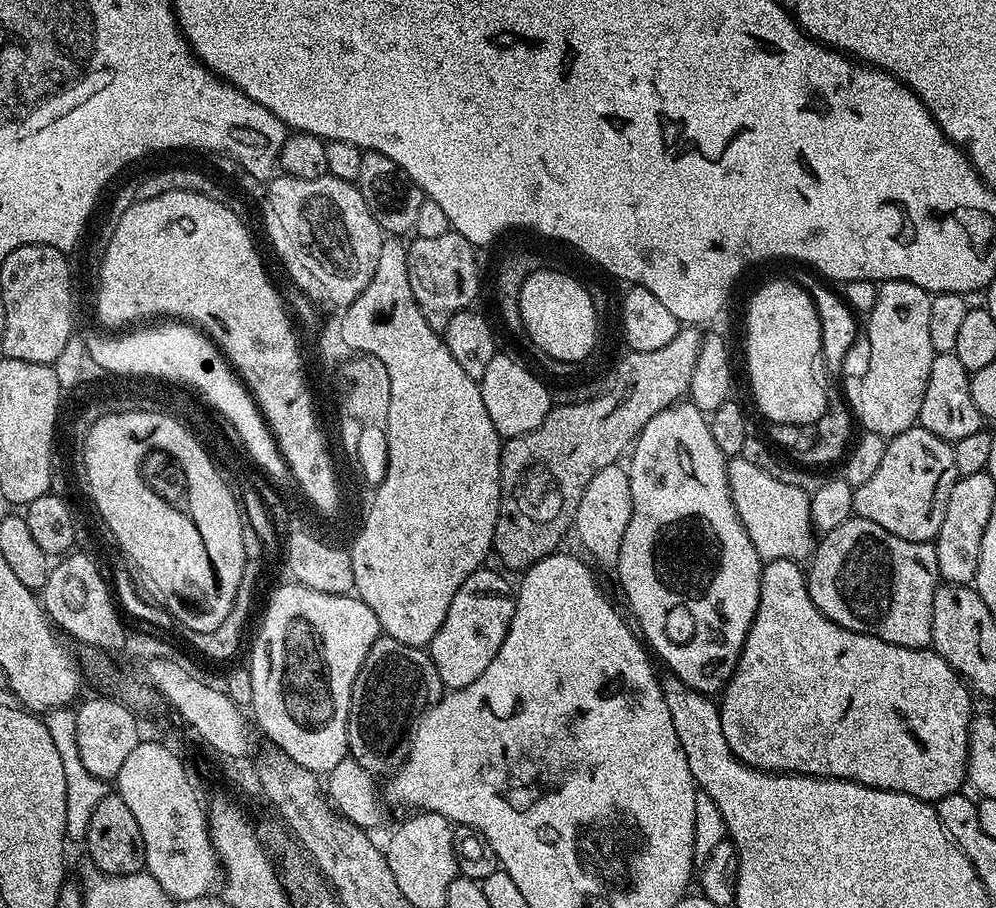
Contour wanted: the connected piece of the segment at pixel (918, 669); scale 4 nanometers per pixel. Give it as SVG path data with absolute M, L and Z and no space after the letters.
M769 560L761 567L758 608L746 634L744 648L736 659L732 676L724 685L718 700L722 734L726 734L726 742L732 753L742 763L749 764L760 772L824 776L827 780L853 780L855 784L910 794L914 798L929 802L938 802L946 798L946 794L961 791L968 774L968 727L971 726L974 715L974 696L967 683L934 650L894 646L890 642L882 642L882 638L877 636L846 630L838 626L838 622L830 622L830 618L826 618L826 614L822 614L822 610L814 606L808 593L805 569L800 567L794 560Z

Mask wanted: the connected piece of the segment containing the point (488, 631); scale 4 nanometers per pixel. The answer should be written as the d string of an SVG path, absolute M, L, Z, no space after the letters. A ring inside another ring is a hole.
M490 568L478 569L462 582L462 586L458 586L458 594L454 594L450 610L446 610L446 622L442 622L438 634L434 634L432 639L432 667L435 675L440 675L445 689L470 686L470 682L474 682L474 678L494 662L494 654L498 654L516 613L516 601L510 595L510 588L508 592L507 582Z

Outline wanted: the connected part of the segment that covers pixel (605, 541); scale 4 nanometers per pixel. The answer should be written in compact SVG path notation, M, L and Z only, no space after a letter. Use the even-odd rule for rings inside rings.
M614 463L603 470L598 470L590 480L590 485L578 502L578 512L573 520L574 532L577 532L581 544L602 565L614 568L618 554L621 553L622 540L625 537L631 513L632 495L627 469L619 463Z

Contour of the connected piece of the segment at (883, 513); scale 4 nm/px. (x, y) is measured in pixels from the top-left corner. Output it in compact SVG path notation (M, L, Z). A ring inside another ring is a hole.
M913 426L888 440L886 458L882 458L878 471L853 491L852 510L855 515L874 522L874 526L882 526L882 530L898 538L906 538L910 542L932 542L938 530L942 530L942 518L946 518L946 502L950 502L950 490L957 479L952 444L930 434L930 430Z

